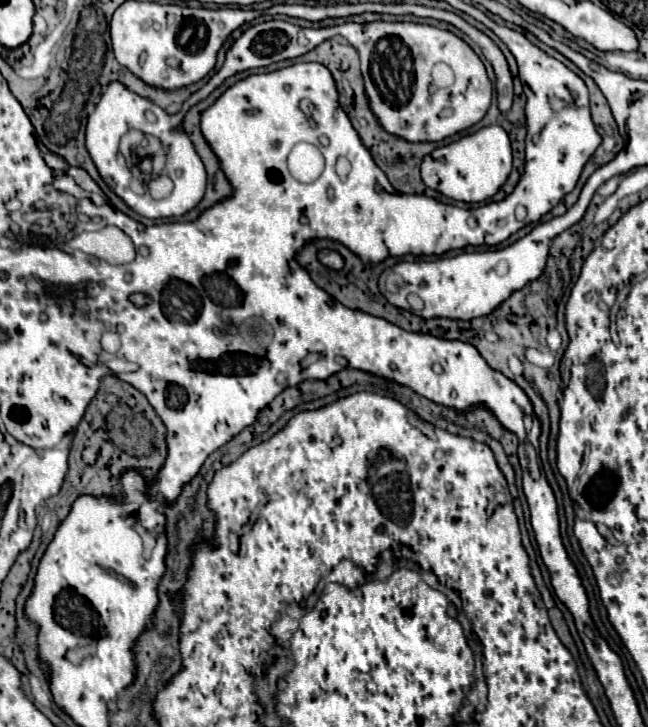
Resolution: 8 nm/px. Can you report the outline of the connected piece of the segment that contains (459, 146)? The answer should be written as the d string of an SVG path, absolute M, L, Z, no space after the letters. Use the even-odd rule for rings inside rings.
M498 124L484 126L466 138L460 138L448 146L436 148L420 165L421 178L432 190L460 202L478 204L490 200L500 186L508 180L512 170L512 146L506 130Z

